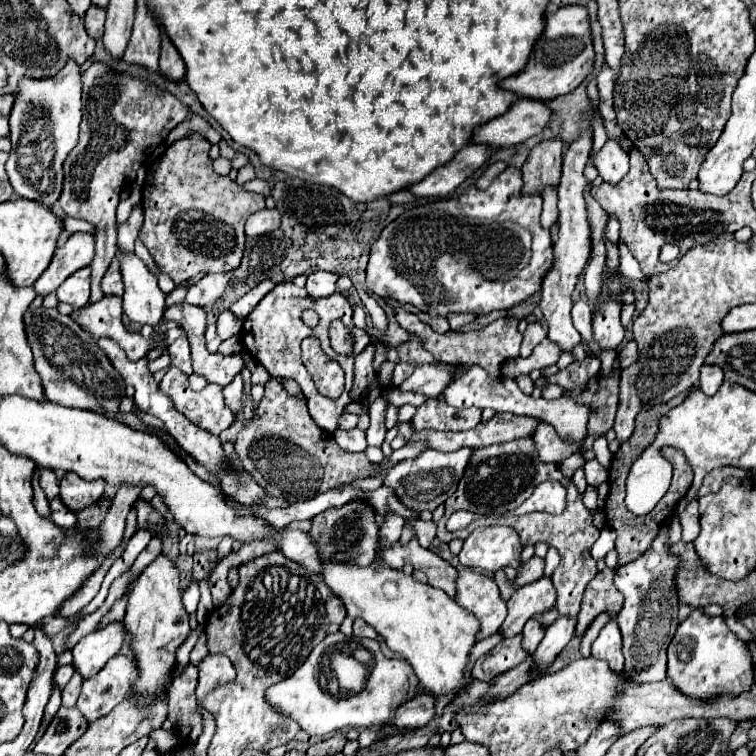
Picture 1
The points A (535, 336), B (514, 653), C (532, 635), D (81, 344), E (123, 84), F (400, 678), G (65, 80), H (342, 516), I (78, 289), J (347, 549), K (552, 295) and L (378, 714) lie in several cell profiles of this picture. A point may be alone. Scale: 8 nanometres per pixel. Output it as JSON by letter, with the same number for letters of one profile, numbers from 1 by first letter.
{"A":1,"B":2,"C":3,"D":4,"E":5,"F":6,"G":7,"H":8,"I":9,"J":8,"K":10,"L":6}

